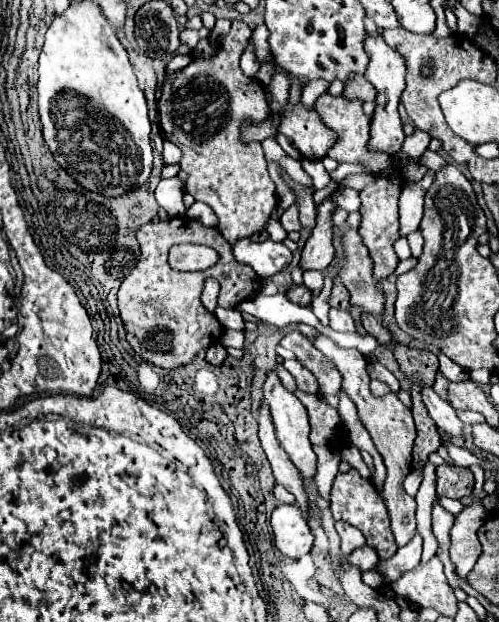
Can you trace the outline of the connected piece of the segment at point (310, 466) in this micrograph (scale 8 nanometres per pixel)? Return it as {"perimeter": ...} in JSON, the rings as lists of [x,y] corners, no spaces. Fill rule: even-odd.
{"perimeter":[[[271,369],[267,373],[267,379],[263,383],[263,395],[265,395],[265,399],[269,403],[269,409],[271,409],[271,417],[273,417],[273,425],[275,425],[275,435],[277,435],[281,447],[289,453],[291,461],[295,463],[295,467],[301,471],[301,475],[305,475],[305,483],[309,483],[309,493],[313,495],[313,505],[317,505],[319,503],[319,495],[317,495],[317,489],[313,485],[317,457],[315,457],[315,453],[311,449],[311,443],[309,443],[309,431],[311,431],[311,427],[309,427],[307,409],[303,407],[303,403],[291,391],[287,391],[281,385],[275,369]]]}

